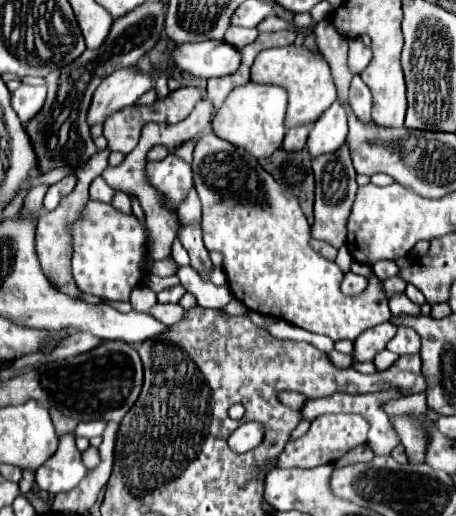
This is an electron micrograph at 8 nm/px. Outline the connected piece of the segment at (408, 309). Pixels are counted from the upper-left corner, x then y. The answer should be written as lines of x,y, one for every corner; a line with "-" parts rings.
404,292
392,294
390,300
388,300
388,306
390,306
392,314
412,314
412,316
420,314
420,306
414,304
414,302
410,302

